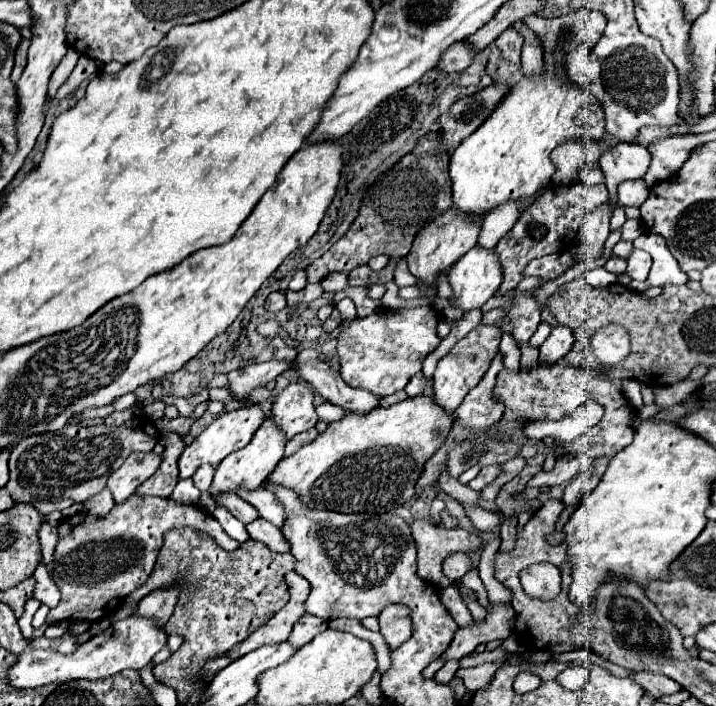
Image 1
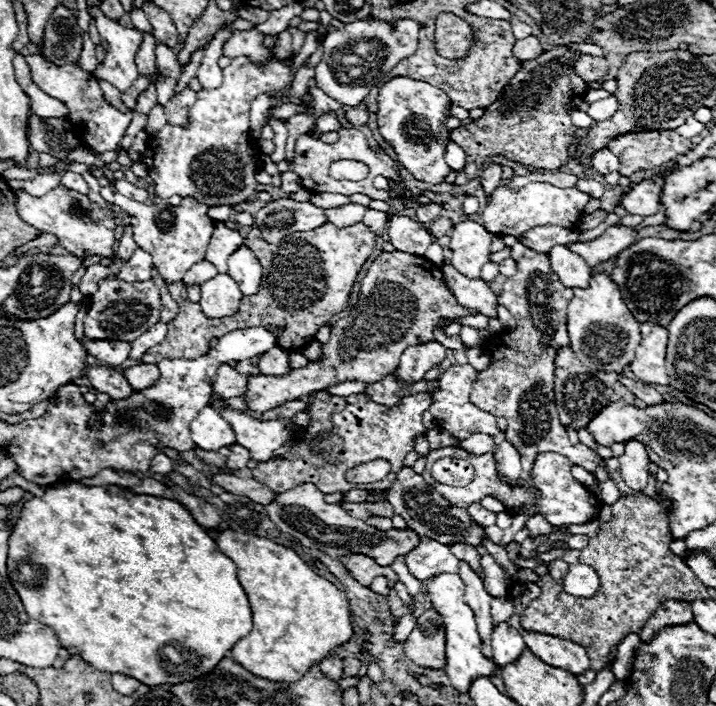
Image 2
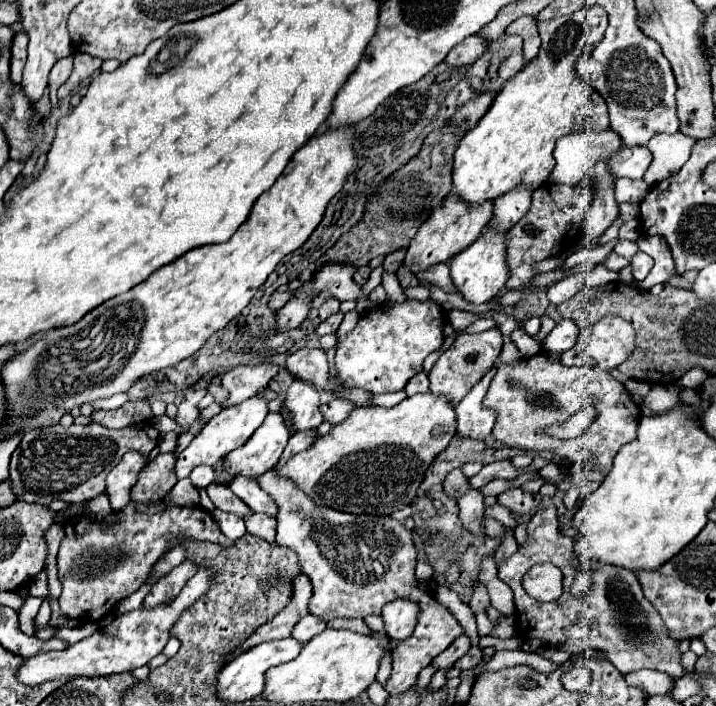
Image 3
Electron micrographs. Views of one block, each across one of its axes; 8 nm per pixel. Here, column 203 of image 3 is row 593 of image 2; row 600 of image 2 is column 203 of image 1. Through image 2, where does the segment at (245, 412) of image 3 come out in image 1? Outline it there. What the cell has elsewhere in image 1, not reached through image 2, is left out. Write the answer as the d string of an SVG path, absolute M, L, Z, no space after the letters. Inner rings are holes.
M256 404L246 406L246 408L240 408L240 410L224 412L190 446L186 446L186 450L182 452L182 456L178 460L180 478L192 478L192 474L198 470L198 466L202 466L202 464L218 466L228 454L232 454L236 450L242 450L252 440L254 432L260 428L262 422L264 422L264 414L262 414L262 410Z

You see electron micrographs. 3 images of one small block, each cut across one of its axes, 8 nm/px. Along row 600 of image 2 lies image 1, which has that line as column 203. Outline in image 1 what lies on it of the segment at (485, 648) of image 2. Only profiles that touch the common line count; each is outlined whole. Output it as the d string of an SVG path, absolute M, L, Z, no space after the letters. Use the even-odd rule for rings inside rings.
M200 466L192 480L194 480L198 490L208 490L210 482L212 482L212 476L214 476L214 468L212 466Z

